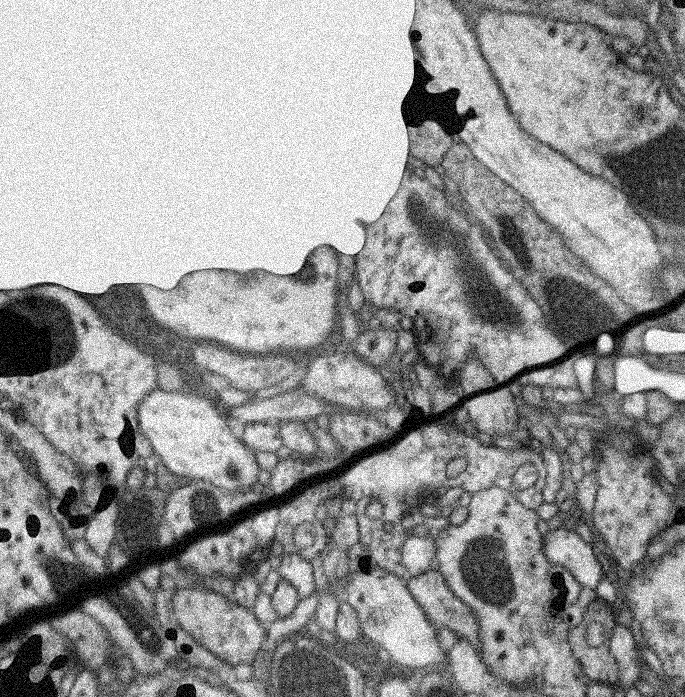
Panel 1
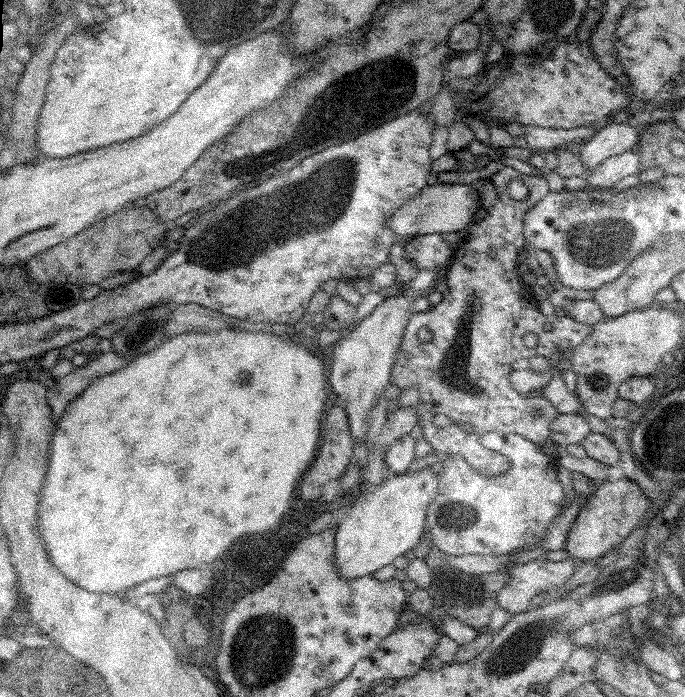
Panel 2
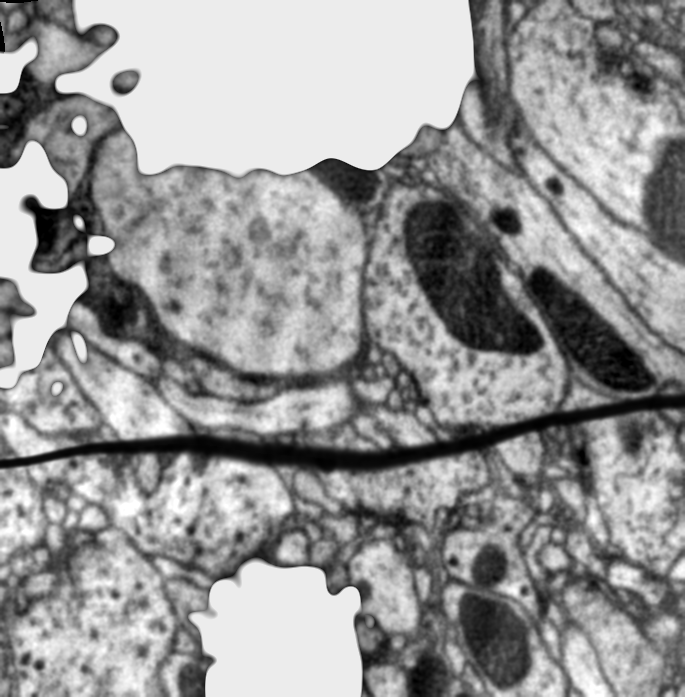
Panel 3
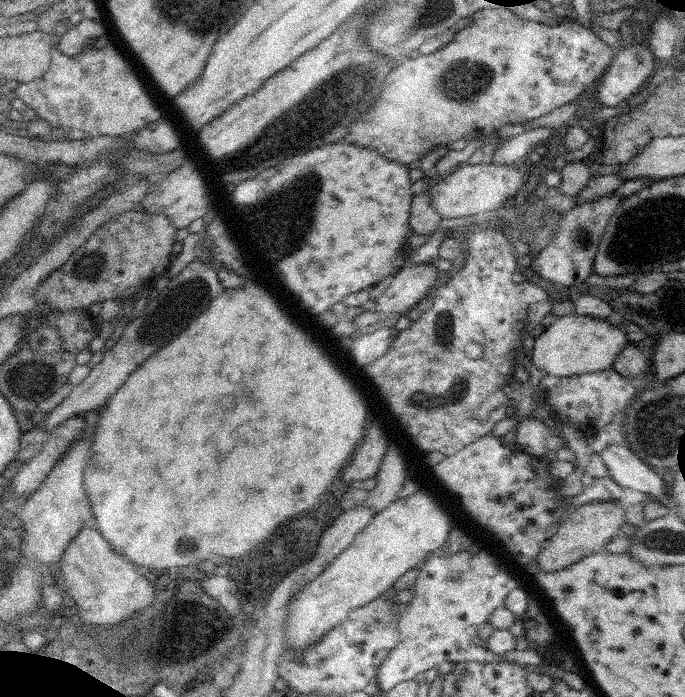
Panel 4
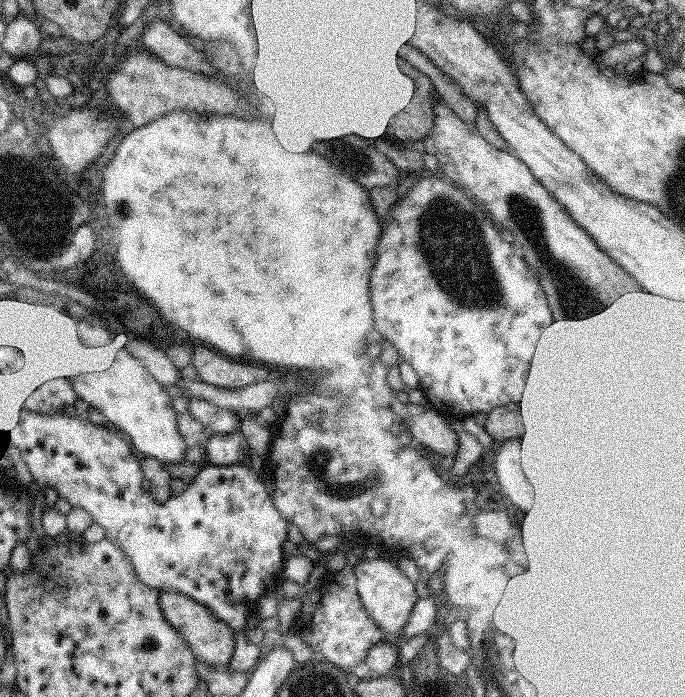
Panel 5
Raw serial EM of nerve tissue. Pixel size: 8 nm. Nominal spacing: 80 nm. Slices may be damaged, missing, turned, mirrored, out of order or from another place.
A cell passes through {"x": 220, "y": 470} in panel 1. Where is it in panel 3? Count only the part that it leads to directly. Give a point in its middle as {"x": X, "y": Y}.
{"x": 144, "y": 421}

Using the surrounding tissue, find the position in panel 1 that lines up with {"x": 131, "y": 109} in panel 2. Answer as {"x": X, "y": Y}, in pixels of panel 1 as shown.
{"x": 545, "y": 107}

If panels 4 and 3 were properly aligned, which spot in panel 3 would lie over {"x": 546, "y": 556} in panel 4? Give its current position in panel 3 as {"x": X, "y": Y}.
{"x": 175, "y": 579}

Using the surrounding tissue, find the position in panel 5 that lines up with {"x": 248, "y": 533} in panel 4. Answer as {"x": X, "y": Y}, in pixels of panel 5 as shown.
{"x": 136, "y": 264}

